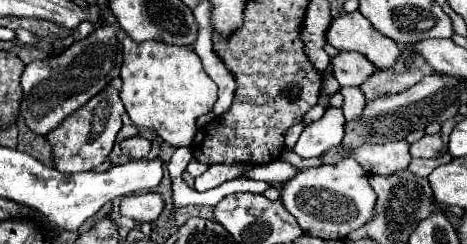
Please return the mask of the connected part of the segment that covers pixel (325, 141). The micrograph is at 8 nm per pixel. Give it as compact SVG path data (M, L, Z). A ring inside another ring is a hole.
M328 107L318 121L310 123L302 131L298 143L294 145L294 153L308 159L308 157L318 157L330 147L340 145L344 137L344 125L346 119L342 115L342 107Z

